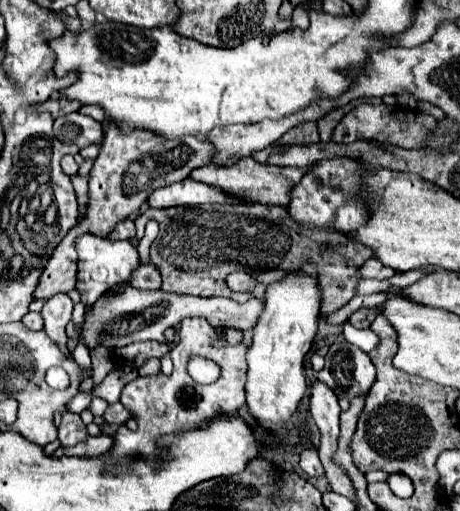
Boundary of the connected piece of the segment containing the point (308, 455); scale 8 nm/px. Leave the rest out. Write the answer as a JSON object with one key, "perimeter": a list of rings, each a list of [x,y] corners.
{"perimeter":[[[311,443],[307,445],[303,451],[301,451],[301,469],[309,475],[309,477],[323,477],[323,465],[319,461],[319,455],[317,455],[317,447]]]}

